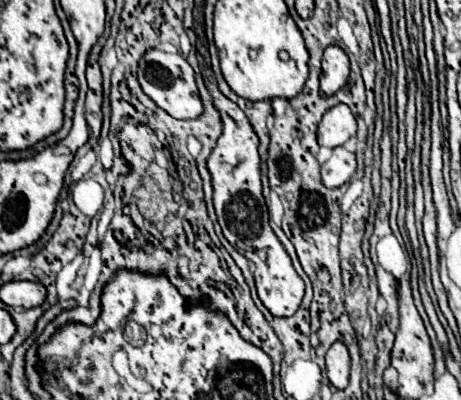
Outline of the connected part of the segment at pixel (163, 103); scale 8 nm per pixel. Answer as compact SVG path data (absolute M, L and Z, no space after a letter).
M150 49L148 53L144 53L138 67L138 81L144 93L174 119L196 119L204 111L204 105L194 81L194 71L180 53L166 53L160 49Z

